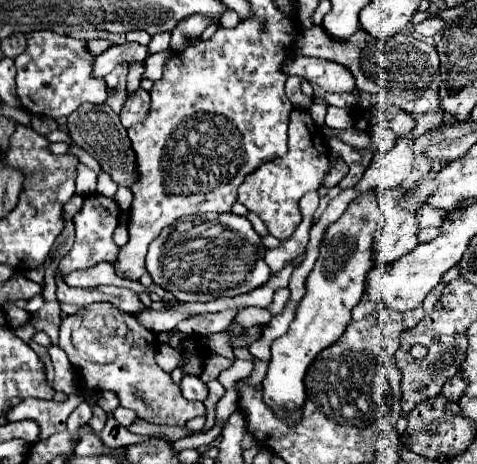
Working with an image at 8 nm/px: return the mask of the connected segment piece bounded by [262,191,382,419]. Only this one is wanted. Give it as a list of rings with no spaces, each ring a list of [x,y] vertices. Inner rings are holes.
[[[368,191],[354,199],[342,217],[326,229],[320,257],[306,279],[306,295],[296,309],[296,317],[290,329],[272,343],[272,359],[262,381],[262,395],[264,402],[276,412],[298,413],[300,419],[306,401],[306,371],[316,355],[328,345],[334,345],[352,321],[352,307],[364,295],[366,275],[374,265],[374,233],[378,233],[380,227],[382,215],[378,197]]]

